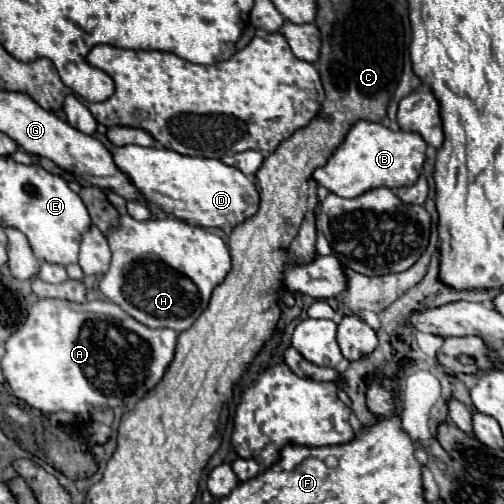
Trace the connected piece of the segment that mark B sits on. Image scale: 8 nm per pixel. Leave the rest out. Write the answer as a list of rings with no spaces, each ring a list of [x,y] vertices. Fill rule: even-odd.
[[[359,120],[325,166],[313,172],[313,180],[341,198],[357,198],[373,188],[399,188],[411,186],[421,172],[425,162],[427,144],[419,134],[413,132],[393,132],[391,128],[367,120]]]

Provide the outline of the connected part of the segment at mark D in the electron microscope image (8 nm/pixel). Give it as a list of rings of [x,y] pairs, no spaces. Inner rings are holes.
[[[123,146],[113,148],[113,158],[129,174],[145,200],[161,212],[197,226],[229,230],[249,220],[259,210],[259,192],[249,176],[215,158],[191,158],[167,148]]]

